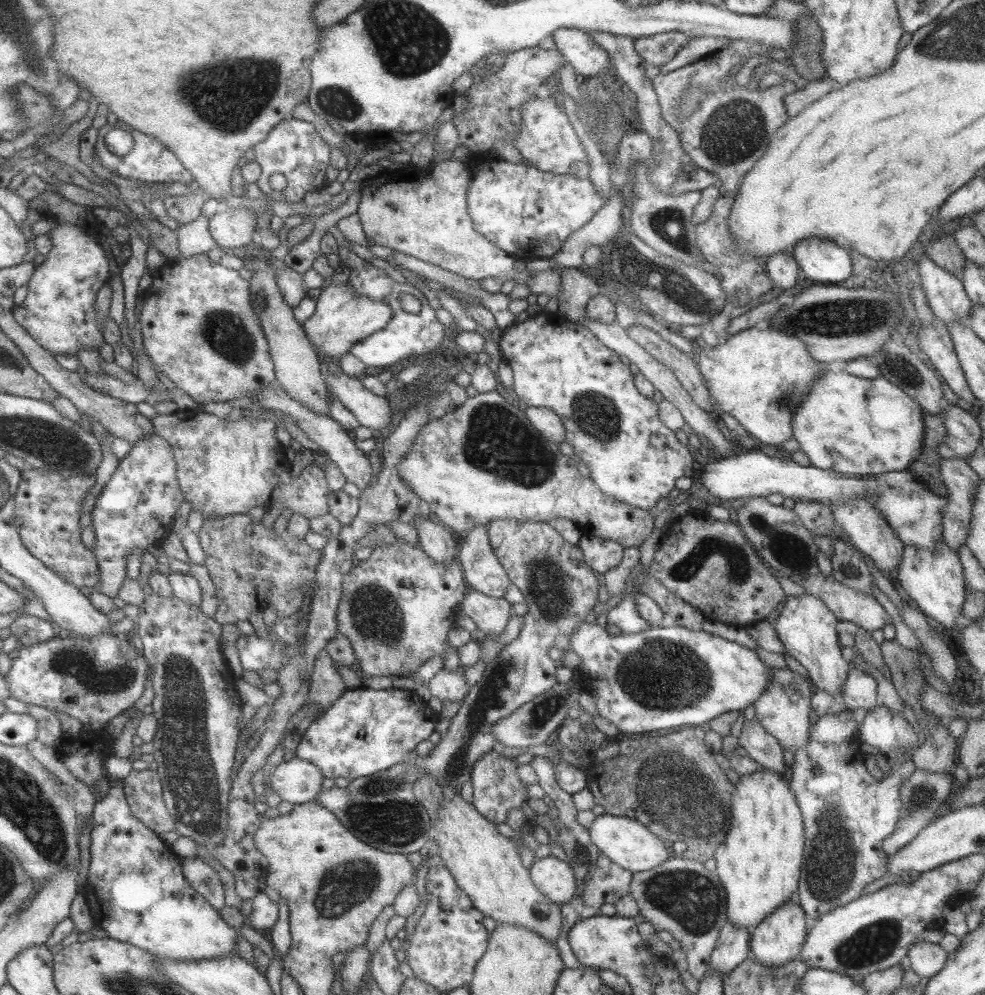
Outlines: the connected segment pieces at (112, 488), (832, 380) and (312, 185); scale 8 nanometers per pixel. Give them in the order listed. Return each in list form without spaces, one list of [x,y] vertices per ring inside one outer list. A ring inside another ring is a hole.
[[[155,433],[146,439],[141,439],[132,445],[131,450],[120,460],[118,469],[112,479],[102,488],[97,496],[92,509],[92,529],[96,536],[94,545],[95,556],[101,567],[101,586],[96,592],[107,594],[116,599],[119,597],[123,582],[128,575],[129,557],[133,551],[141,549],[147,552],[149,545],[162,546],[163,541],[169,537],[169,533],[175,522],[175,514],[186,501],[184,490],[178,479],[178,460],[176,459],[172,444],[159,433]]]
[[[824,370],[821,378],[813,382],[805,400],[795,409],[792,420],[792,437],[798,442],[798,448],[805,453],[811,466],[865,477],[907,469],[909,463],[921,452],[925,432],[922,408],[898,386],[881,376],[861,380],[844,370],[839,373]]]
[[[289,118],[281,122],[269,133],[267,140],[256,144],[255,161],[261,167],[261,175],[256,186],[261,188],[265,195],[272,196],[276,200],[285,199],[287,202],[303,202],[307,192],[317,192],[326,184],[325,171],[329,166],[330,146],[323,142],[317,132],[317,127],[305,120]],[[273,174],[282,174],[288,181],[288,186],[276,192],[269,186],[269,178]]]

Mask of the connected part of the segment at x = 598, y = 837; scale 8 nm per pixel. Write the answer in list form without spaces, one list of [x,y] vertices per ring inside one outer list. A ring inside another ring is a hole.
[[[604,813],[602,816],[595,817],[588,829],[588,835],[601,853],[621,868],[632,873],[651,870],[670,857],[665,844],[655,834],[645,830],[645,826],[632,818],[615,817]]]

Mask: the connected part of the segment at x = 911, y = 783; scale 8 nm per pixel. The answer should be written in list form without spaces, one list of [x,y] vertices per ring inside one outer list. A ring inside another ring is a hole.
[[[917,767],[901,781],[898,788],[899,801],[905,804],[905,809],[909,811],[909,815],[901,817],[896,822],[893,832],[884,838],[882,849],[885,854],[890,856],[904,846],[907,846],[922,828],[933,822],[933,819],[947,813],[947,799],[952,794],[951,784],[949,773],[929,772]]]

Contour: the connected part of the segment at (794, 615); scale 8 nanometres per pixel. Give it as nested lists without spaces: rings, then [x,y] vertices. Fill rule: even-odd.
[[[806,593],[797,598],[787,597],[779,609],[781,611],[772,625],[784,652],[807,670],[808,680],[818,690],[826,692],[833,698],[841,698],[842,686],[847,673],[851,670],[851,662],[845,662],[841,657],[839,649],[841,646],[837,641],[837,634],[840,631],[839,621],[821,599]]]

